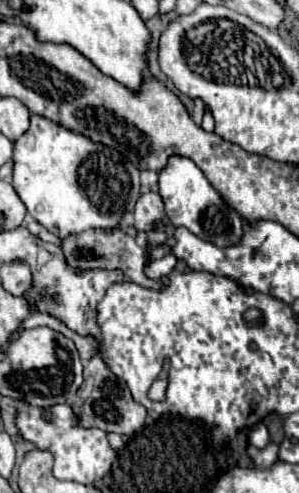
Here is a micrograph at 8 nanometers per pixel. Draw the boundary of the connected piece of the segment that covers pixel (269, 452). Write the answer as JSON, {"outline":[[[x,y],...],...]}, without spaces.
{"outline":[[[273,442],[267,448],[263,448],[263,450],[257,450],[257,448],[249,446],[247,452],[253,458],[257,468],[269,468],[269,466],[273,466],[277,462],[277,446]]]}

